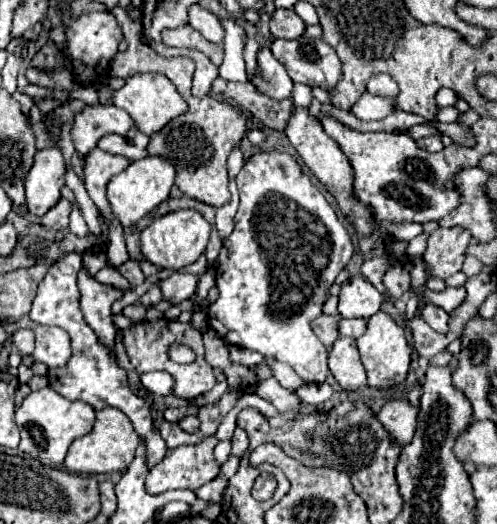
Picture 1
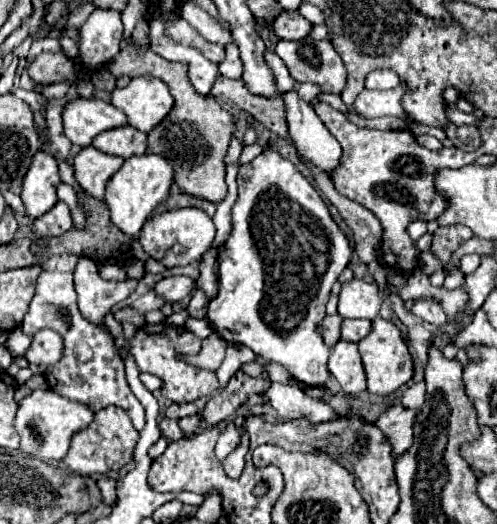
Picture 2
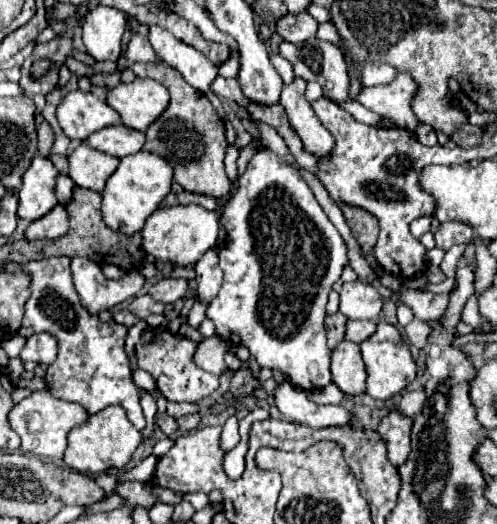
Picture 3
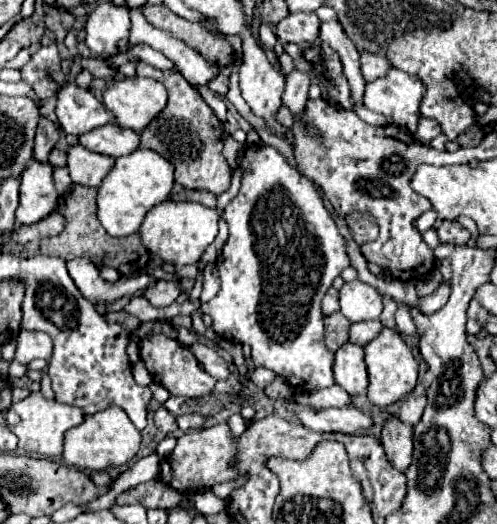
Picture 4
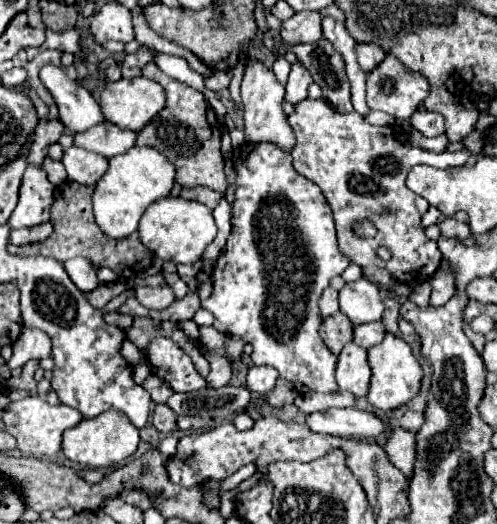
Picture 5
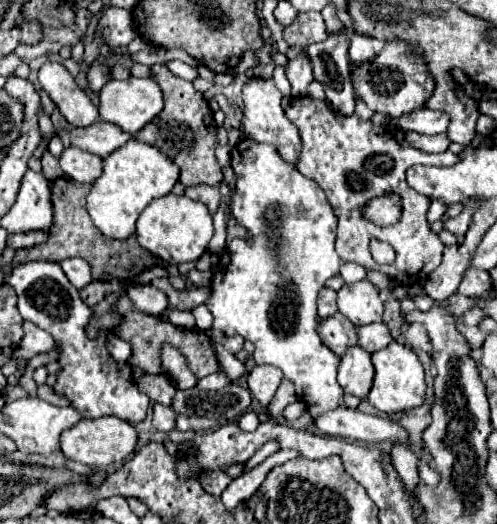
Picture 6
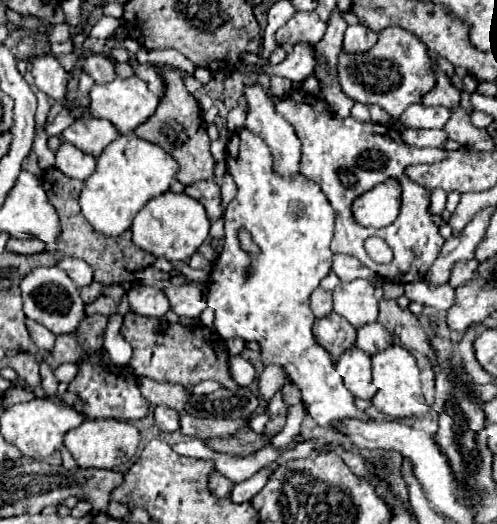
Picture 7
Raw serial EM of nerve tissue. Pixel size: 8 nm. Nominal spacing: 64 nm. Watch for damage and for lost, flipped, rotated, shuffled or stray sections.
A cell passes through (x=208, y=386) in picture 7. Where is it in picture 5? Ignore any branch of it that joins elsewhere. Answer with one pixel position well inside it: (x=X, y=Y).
(x=222, y=371)

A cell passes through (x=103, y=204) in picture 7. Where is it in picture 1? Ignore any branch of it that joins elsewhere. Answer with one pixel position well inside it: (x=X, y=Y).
(x=138, y=190)

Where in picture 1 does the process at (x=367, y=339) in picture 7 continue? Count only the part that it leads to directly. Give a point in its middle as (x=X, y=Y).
(x=349, y=328)

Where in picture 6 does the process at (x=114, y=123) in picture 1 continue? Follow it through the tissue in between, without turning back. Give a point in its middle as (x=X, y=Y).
(x=58, y=82)

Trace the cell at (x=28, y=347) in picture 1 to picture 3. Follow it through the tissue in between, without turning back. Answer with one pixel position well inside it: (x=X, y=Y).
(x=13, y=346)

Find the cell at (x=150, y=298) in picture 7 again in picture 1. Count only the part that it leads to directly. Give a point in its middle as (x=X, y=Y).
(x=178, y=288)

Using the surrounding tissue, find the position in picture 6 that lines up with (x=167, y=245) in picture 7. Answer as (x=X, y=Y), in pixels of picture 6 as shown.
(x=172, y=247)

